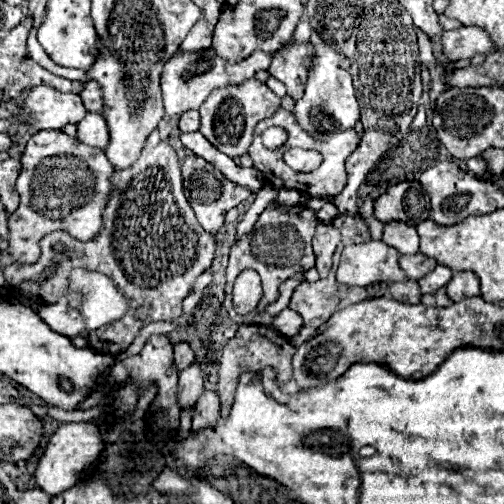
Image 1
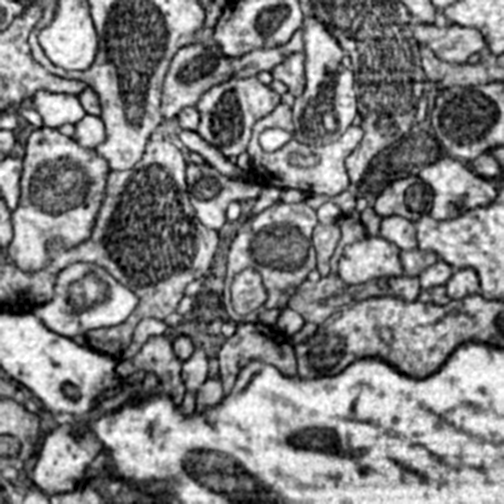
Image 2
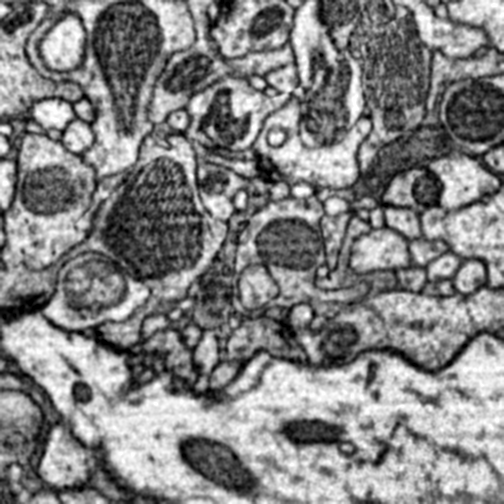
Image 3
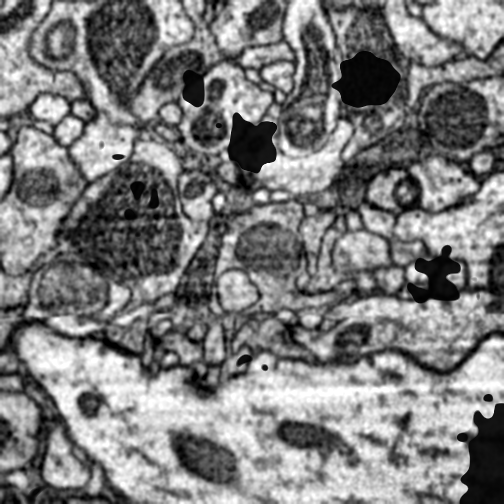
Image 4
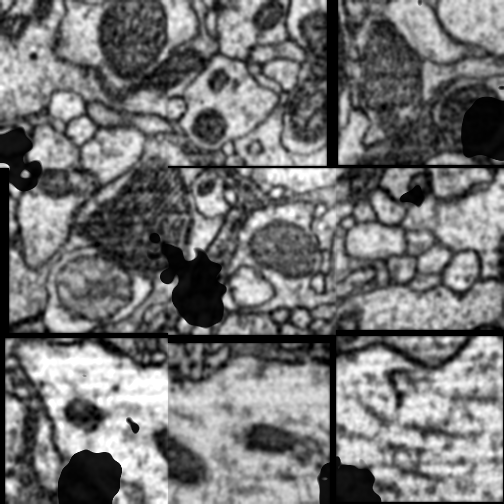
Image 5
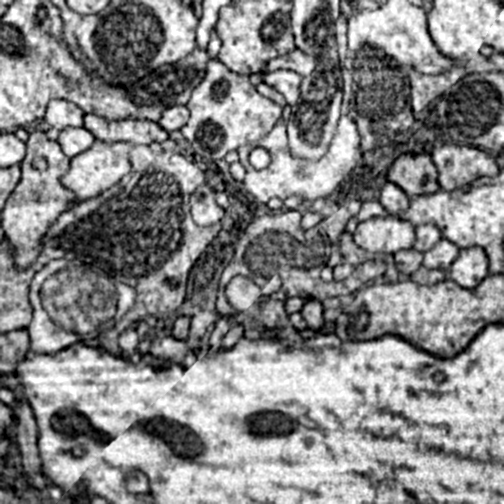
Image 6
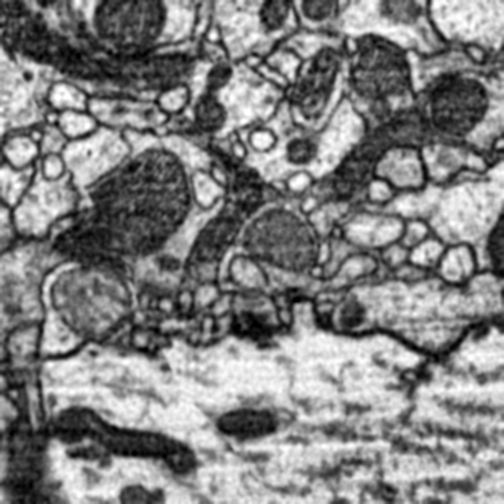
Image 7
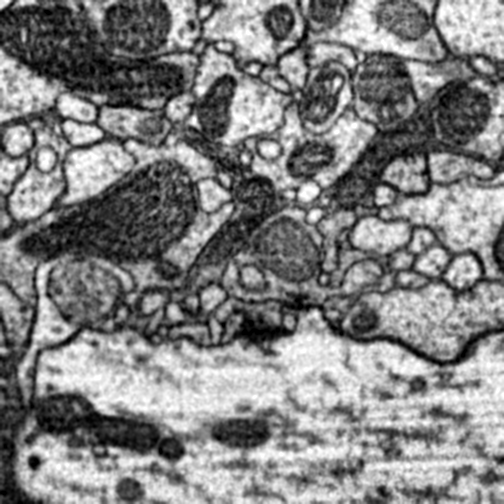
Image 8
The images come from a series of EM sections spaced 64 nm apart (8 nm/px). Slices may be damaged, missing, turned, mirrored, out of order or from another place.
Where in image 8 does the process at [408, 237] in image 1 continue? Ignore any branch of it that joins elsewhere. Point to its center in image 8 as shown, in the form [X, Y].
[384, 195]

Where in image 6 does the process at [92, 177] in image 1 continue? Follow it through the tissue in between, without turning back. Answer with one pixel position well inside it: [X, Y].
[40, 197]

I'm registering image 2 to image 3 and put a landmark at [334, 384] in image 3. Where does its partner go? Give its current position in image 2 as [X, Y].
[326, 389]

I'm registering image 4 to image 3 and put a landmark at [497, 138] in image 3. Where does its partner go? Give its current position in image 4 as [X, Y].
[476, 143]

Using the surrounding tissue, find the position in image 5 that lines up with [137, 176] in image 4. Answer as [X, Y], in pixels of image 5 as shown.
[158, 173]

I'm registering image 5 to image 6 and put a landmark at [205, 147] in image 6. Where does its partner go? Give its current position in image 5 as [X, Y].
[202, 137]

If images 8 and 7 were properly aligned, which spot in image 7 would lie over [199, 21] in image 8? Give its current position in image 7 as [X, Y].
[193, 11]

